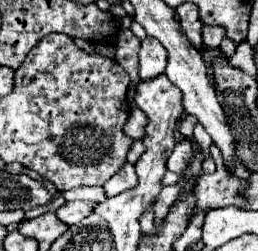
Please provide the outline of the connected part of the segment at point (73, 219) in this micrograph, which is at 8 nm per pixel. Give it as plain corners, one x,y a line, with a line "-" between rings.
72,201
72,203
64,203
56,211
56,215
60,221
64,221
68,225
76,225
84,217
88,217
94,209
96,209
96,203
92,203
92,201

